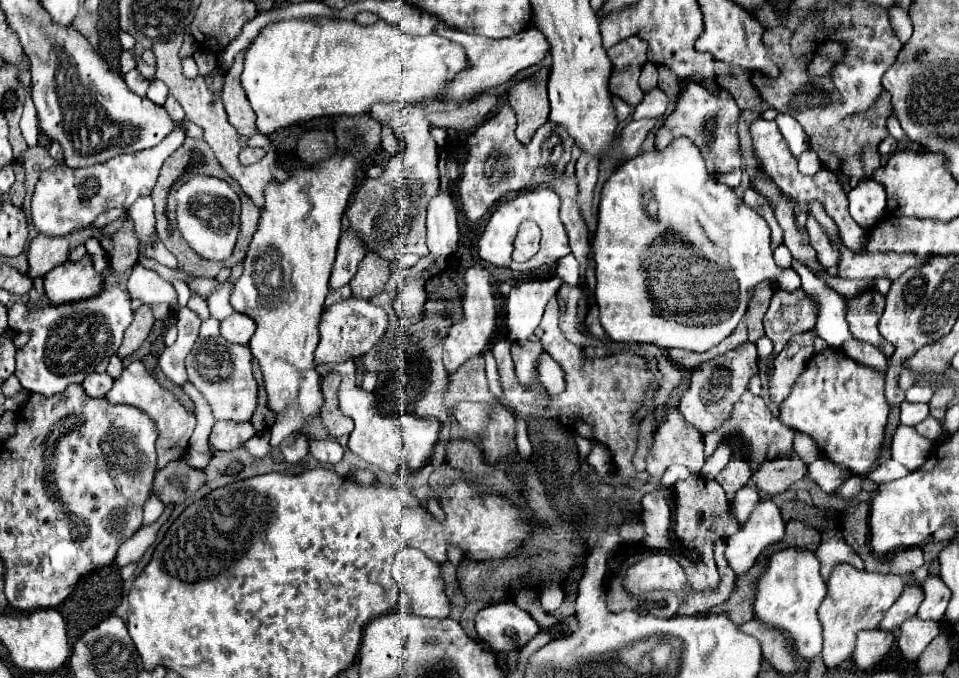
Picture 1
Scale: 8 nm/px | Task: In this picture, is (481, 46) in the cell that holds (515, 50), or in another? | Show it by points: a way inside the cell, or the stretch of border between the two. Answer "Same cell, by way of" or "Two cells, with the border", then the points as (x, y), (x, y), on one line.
Same cell, by way of (498, 50)

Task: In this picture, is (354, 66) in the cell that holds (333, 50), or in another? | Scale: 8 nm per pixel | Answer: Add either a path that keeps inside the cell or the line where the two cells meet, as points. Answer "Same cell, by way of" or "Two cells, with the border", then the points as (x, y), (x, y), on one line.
Same cell, by way of (346, 55)

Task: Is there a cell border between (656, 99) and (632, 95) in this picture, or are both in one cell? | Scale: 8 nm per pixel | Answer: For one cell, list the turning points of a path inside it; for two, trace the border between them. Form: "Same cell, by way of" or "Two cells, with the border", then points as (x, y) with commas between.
Two cells, with the border (633, 108), (637, 105), (640, 105), (643, 102), (643, 93)

